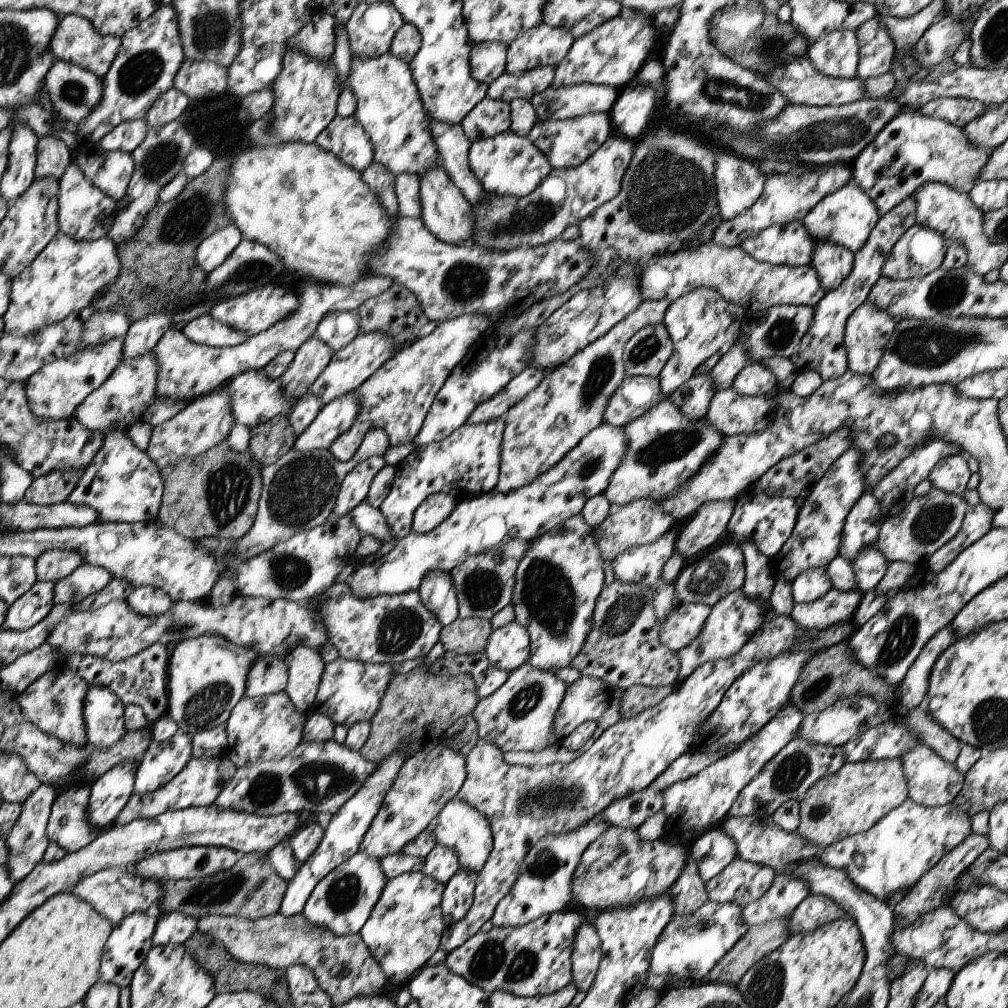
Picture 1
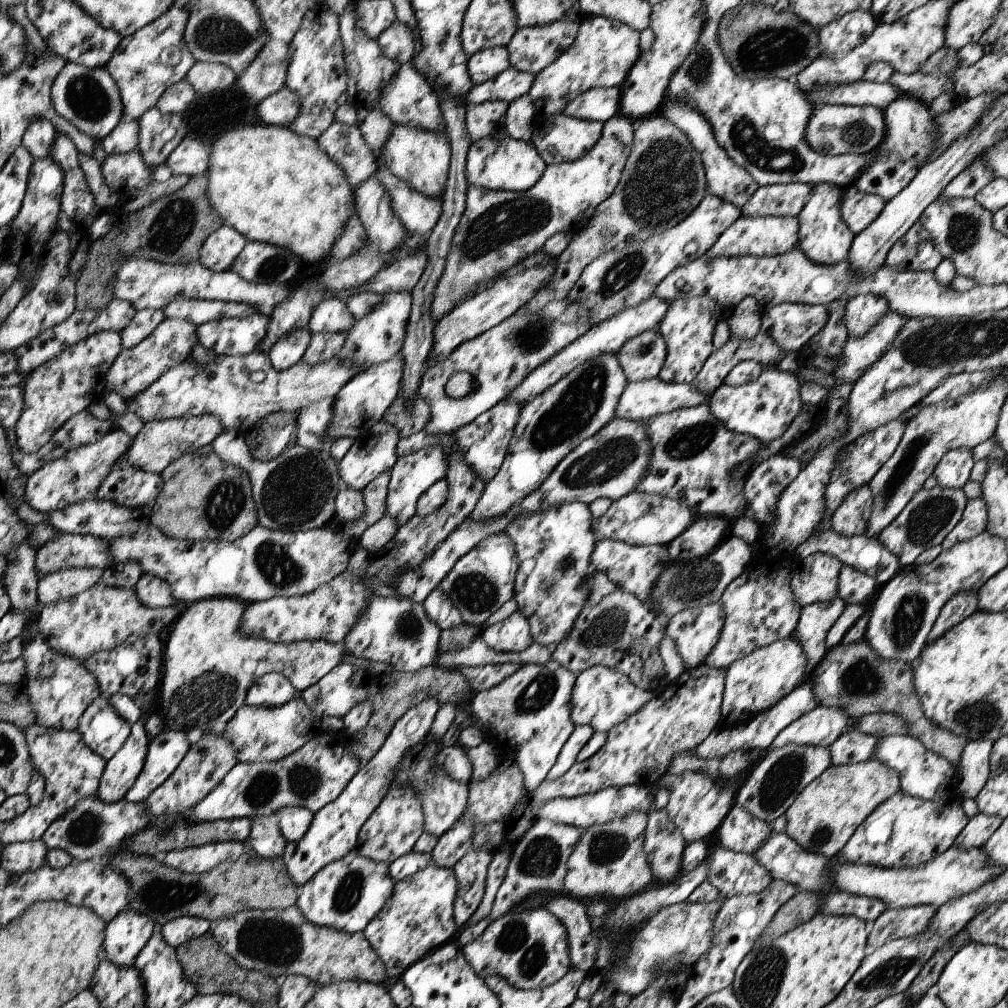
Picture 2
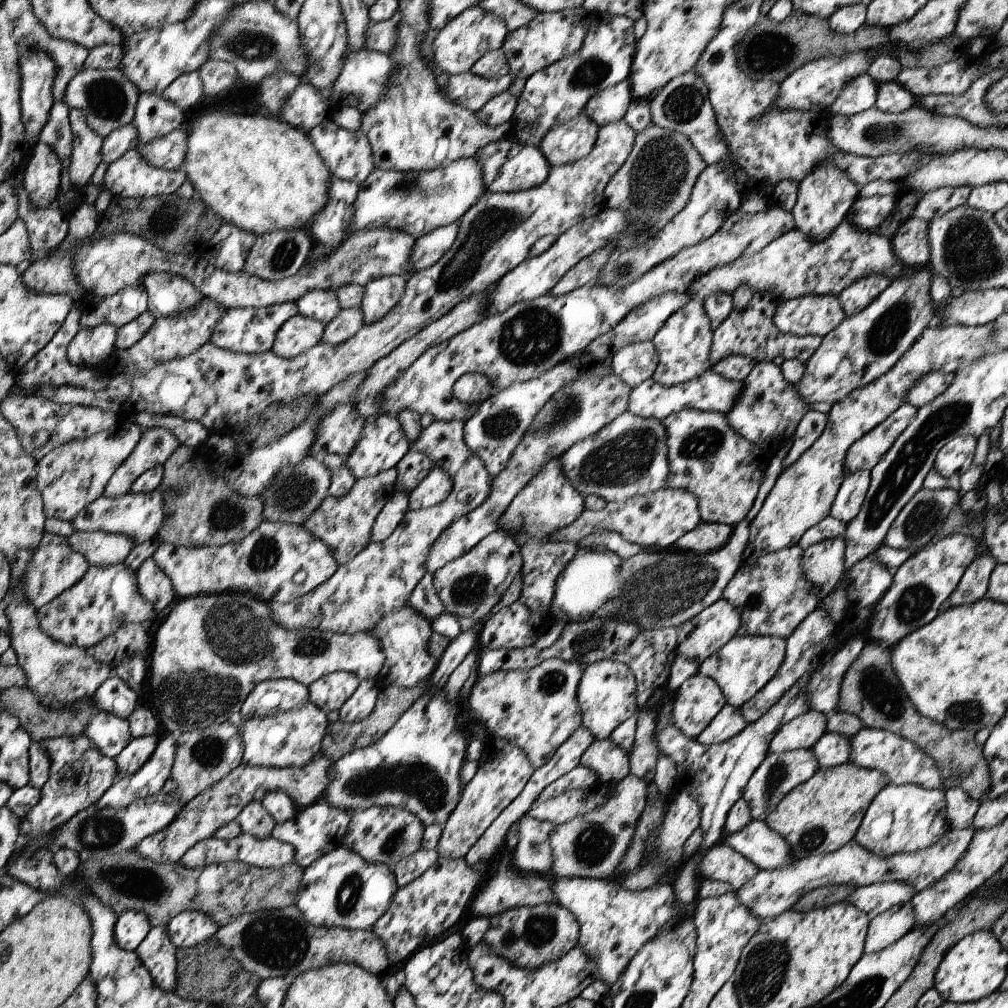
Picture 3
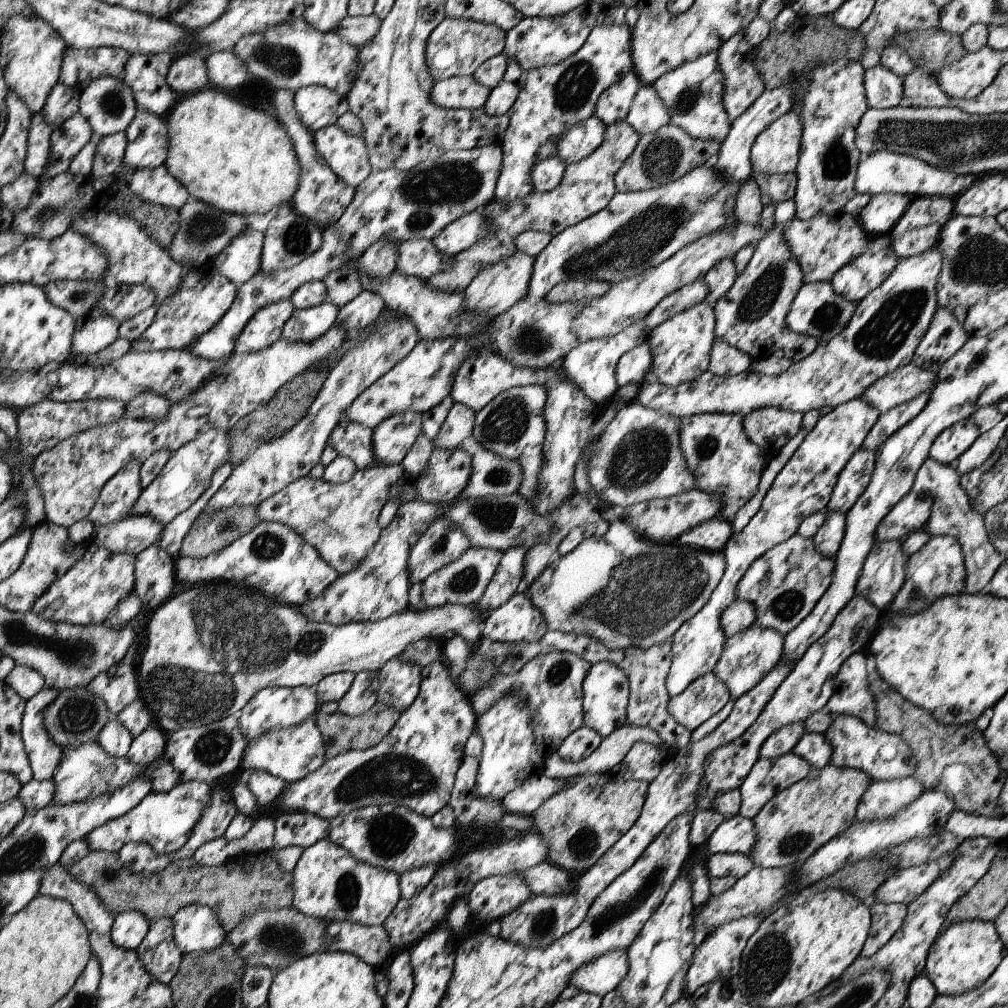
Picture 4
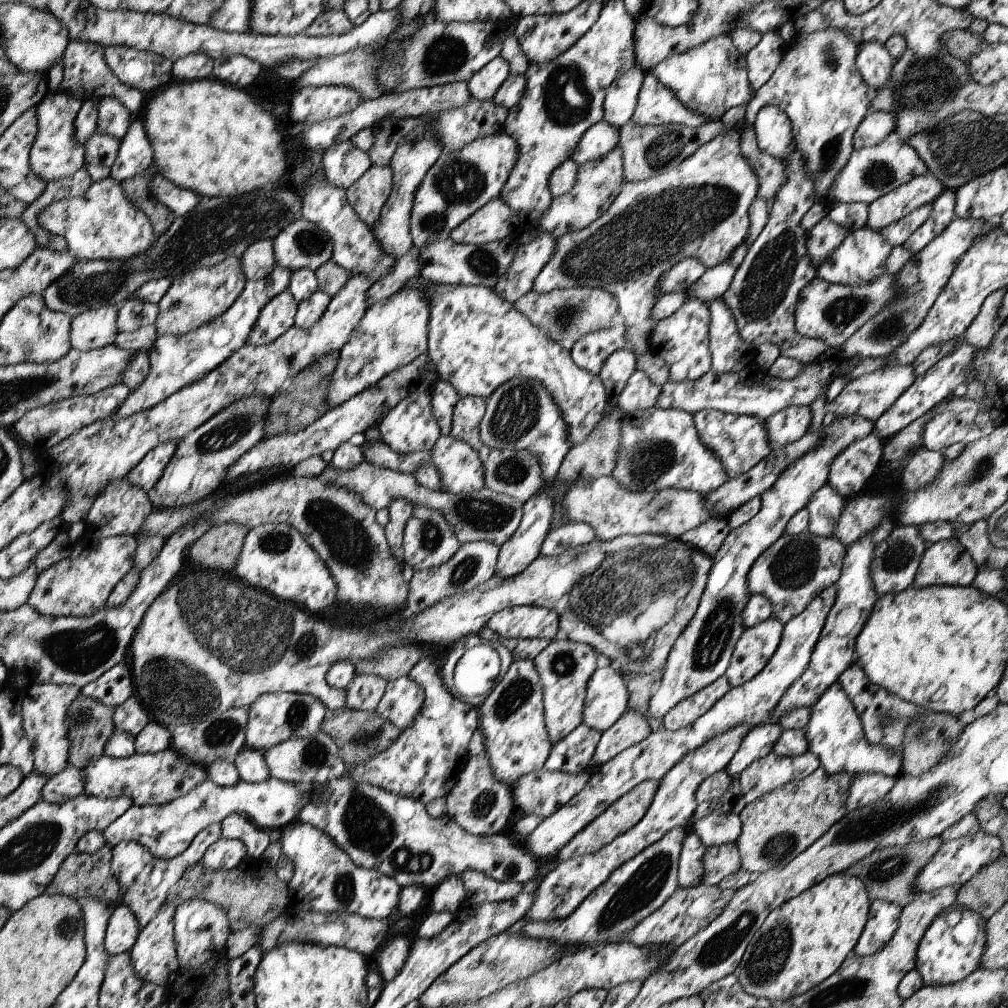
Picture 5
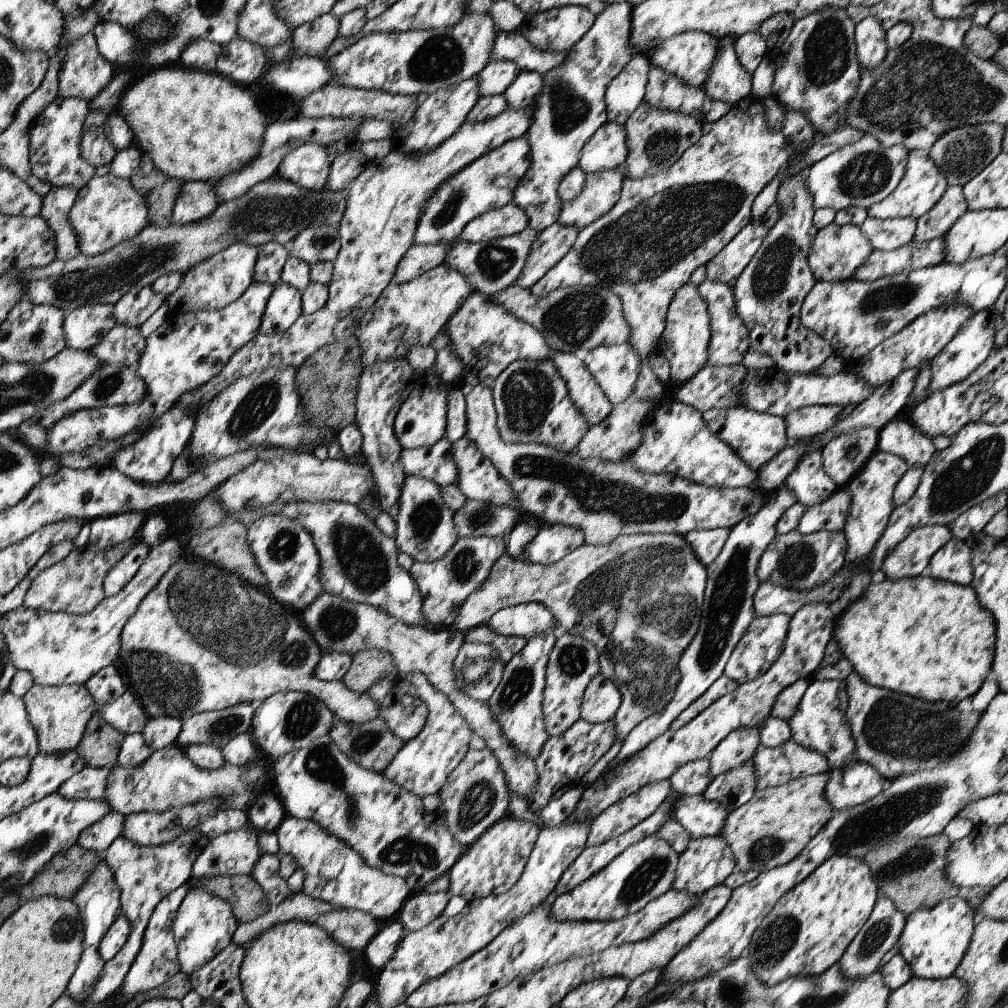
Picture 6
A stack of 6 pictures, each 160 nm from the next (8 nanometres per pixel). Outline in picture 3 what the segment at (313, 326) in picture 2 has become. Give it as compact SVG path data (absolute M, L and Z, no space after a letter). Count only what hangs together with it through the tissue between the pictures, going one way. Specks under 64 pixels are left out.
M314 289L300 297L297 304L300 315L320 321L325 325L330 324L339 315L341 309L334 290Z

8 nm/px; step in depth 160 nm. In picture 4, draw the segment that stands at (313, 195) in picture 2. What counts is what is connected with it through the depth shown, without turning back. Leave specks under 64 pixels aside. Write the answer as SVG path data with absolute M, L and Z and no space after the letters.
M208 86L196 93L182 96L180 102L168 112L165 120L171 139L168 158L164 165L187 187L190 196L218 210L246 217L250 214L266 214L272 208L280 208L284 204L292 205L299 189L303 166L295 150L294 140L286 127L276 118L270 120L270 126L268 114L257 109L252 112L252 108L236 104L232 100L231 92L223 92Z

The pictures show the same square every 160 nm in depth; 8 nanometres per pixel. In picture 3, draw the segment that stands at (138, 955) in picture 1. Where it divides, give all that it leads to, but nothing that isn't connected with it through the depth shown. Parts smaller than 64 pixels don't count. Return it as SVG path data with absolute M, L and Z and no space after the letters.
M127 911L117 917L114 925L114 942L120 949L135 951L151 932L151 921L142 911Z

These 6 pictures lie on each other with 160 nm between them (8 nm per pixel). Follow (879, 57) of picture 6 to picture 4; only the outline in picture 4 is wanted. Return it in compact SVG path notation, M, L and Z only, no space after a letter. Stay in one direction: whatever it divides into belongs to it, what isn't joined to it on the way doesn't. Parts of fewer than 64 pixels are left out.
M880 64L865 71L864 86L869 108L889 109L902 102L904 78Z

